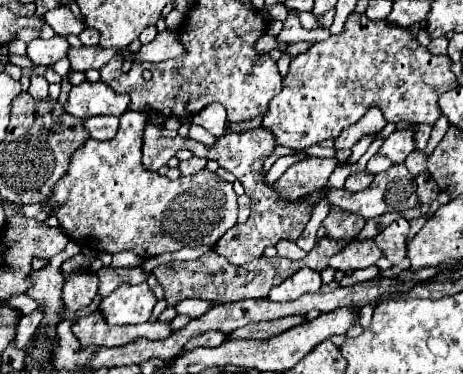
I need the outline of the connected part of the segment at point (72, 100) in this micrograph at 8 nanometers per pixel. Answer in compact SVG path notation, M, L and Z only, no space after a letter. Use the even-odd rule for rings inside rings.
M81 83L71 87L65 111L69 115L89 119L95 115L123 115L129 105L129 95L119 95L105 83Z

